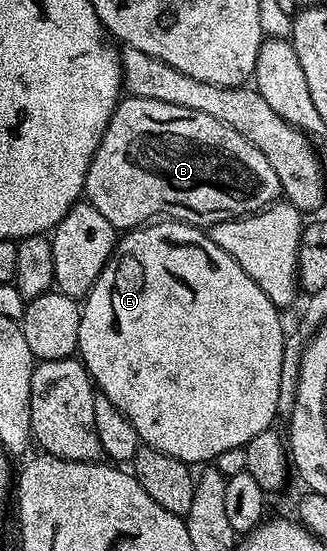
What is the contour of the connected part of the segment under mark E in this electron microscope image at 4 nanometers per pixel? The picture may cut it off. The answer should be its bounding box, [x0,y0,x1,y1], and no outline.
[77,220,287,464]

